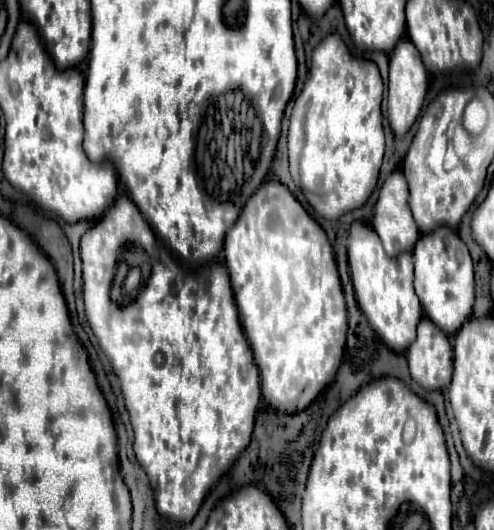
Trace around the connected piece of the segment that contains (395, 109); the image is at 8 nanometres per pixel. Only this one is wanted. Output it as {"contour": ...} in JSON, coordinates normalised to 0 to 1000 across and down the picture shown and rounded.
{"contour":[[[812,74],[800,96],[787,104],[787,160],[783,160],[783,225],[787,240],[800,251],[800,258],[816,258],[836,232],[844,228],[860,175],[864,175],[864,130],[856,126],[856,115],[848,111],[848,96],[840,96],[840,85],[828,74]]]}

